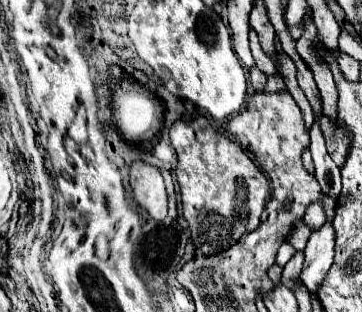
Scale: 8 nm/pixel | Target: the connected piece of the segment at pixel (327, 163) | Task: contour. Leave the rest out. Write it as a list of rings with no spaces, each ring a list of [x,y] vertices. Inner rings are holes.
[[[315,122],[311,128],[311,154],[313,154],[313,162],[315,162],[315,178],[321,186],[321,190],[337,200],[337,196],[341,192],[341,174],[339,174],[339,166],[327,154],[325,140],[319,130],[319,122]]]

